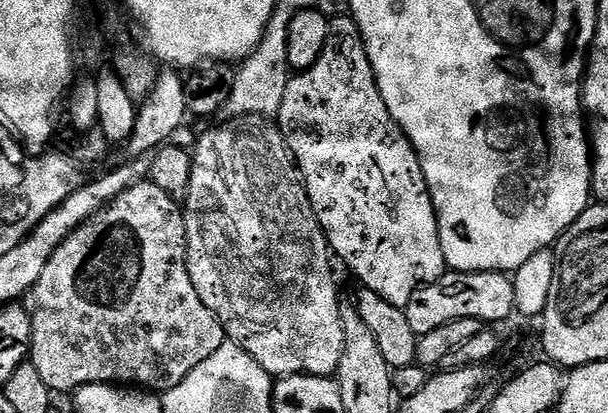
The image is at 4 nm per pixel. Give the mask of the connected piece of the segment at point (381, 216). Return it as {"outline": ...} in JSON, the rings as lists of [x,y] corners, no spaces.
{"outline":[[[353,17],[330,20],[330,36],[324,45],[324,53],[320,53],[320,61],[316,61],[316,65],[312,65],[306,71],[297,72],[288,81],[288,85],[284,89],[284,101],[280,101],[276,126],[282,132],[286,147],[294,157],[302,182],[306,185],[310,204],[316,213],[316,221],[322,226],[323,233],[326,234],[331,252],[337,258],[339,255],[346,262],[347,269],[359,279],[362,287],[372,289],[372,293],[380,293],[380,297],[384,297],[384,301],[404,309],[415,289],[422,284],[435,283],[441,275],[446,274],[448,268],[444,249],[440,245],[438,218],[434,212],[434,202],[430,196],[422,166],[414,151],[414,146],[408,141],[408,137],[400,129],[400,125],[392,117],[392,113],[388,113],[388,105],[384,105],[384,97],[380,93],[374,70],[368,61],[366,47],[362,43],[362,34]]]}

